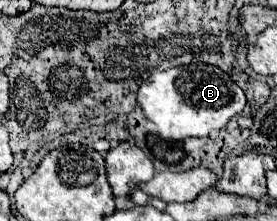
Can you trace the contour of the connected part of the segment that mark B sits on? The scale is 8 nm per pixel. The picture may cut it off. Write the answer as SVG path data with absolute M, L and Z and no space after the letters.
M189 63L185 67L173 67L153 73L141 83L137 101L149 121L157 125L157 135L169 141L181 141L187 137L205 137L211 131L219 131L229 119L245 109L245 93L241 87L219 67L205 63Z

